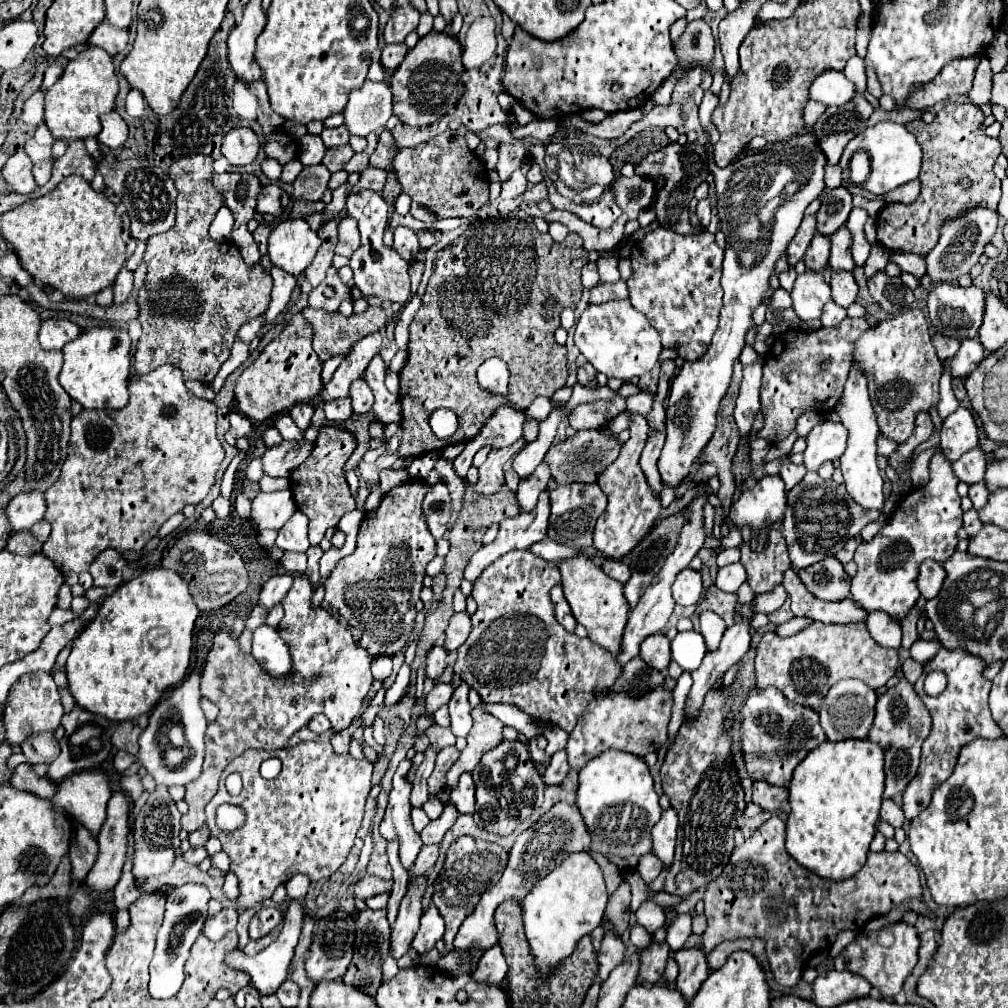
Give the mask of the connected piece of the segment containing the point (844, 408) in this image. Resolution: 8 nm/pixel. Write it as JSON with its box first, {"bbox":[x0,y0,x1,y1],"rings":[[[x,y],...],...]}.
{"bbox":[836,362,884,510],"rings":[[[856,362],[850,368],[848,374],[848,382],[844,386],[842,398],[836,404],[836,414],[840,416],[840,422],[846,426],[848,430],[848,446],[840,458],[840,470],[844,474],[844,486],[848,490],[848,494],[860,502],[862,508],[874,508],[874,510],[882,510],[884,506],[884,496],[882,496],[882,474],[880,468],[876,464],[876,442],[880,436],[880,426],[876,420],[876,412],[870,400],[870,390],[868,390],[868,374],[864,374],[864,370],[860,370],[860,366],[856,366]]]}

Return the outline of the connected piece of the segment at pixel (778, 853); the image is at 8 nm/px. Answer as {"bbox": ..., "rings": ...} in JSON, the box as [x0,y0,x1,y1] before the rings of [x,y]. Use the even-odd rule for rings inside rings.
{"bbox":[702,818,922,986],"rings":[[[770,818],[764,822],[740,848],[734,848],[728,866],[724,872],[706,886],[704,904],[706,904],[706,918],[708,928],[704,932],[702,948],[712,952],[724,940],[736,940],[740,936],[762,936],[766,940],[766,954],[774,978],[782,986],[796,986],[802,978],[802,970],[806,960],[818,950],[826,950],[832,946],[836,934],[844,928],[848,930],[862,930],[862,926],[876,918],[884,916],[894,910],[898,904],[906,900],[922,900],[922,884],[916,866],[902,854],[902,852],[870,852],[868,862],[864,868],[844,880],[844,882],[828,882],[810,870],[804,870],[790,854],[786,854],[786,820],[784,818]]]}

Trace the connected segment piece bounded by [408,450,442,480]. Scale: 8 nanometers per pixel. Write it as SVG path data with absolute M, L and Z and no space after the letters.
M436 450L436 452L426 452L426 454L422 454L420 458L414 458L414 462L408 466L408 474L410 474L410 478L426 478L428 476L428 472L434 468L434 464L436 464L436 460L440 458L440 450Z

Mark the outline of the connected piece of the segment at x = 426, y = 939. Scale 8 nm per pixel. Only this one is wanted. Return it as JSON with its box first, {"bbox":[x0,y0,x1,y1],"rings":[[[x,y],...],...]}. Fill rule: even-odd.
{"bbox":[412,904,444,954],"rings":[[[432,904],[424,914],[422,914],[422,920],[420,920],[420,930],[418,934],[414,936],[412,940],[412,948],[422,954],[422,952],[428,952],[436,946],[438,940],[442,940],[442,934],[444,934],[444,920],[440,916],[440,912],[436,910],[436,906]]]}

